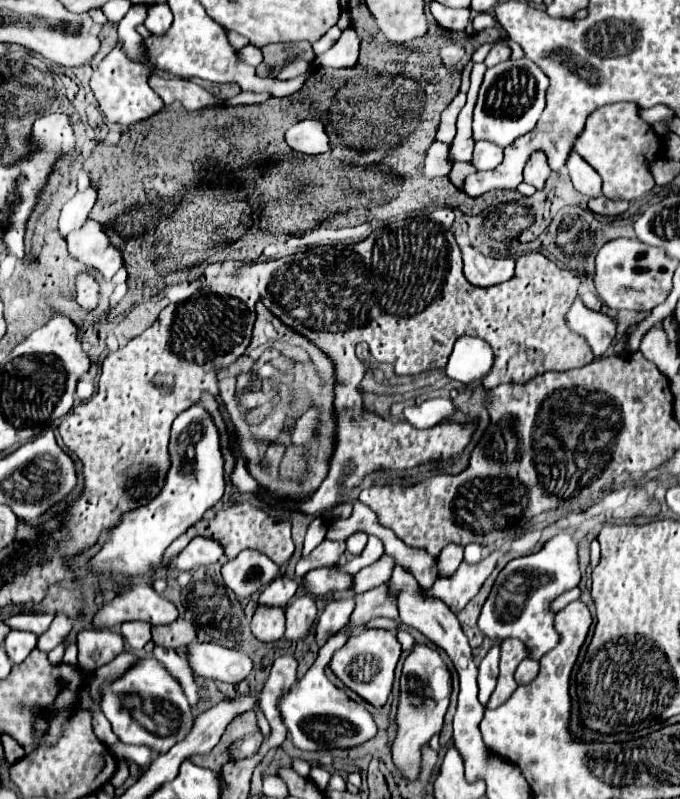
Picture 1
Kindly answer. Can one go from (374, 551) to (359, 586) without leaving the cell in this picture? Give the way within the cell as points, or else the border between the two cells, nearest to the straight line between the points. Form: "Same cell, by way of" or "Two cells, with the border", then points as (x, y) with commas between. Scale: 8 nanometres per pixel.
Two cells, with the border (353, 576), (359, 570), (377, 562), (384, 555)

